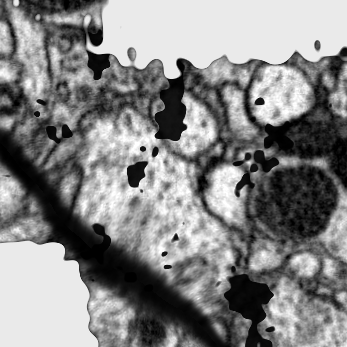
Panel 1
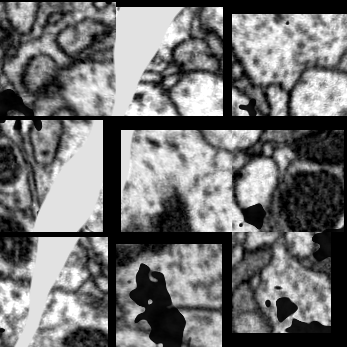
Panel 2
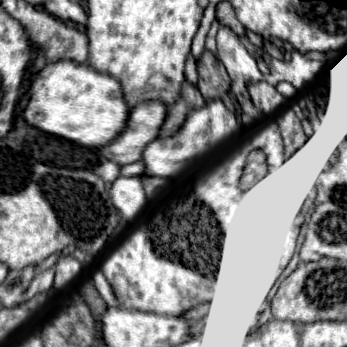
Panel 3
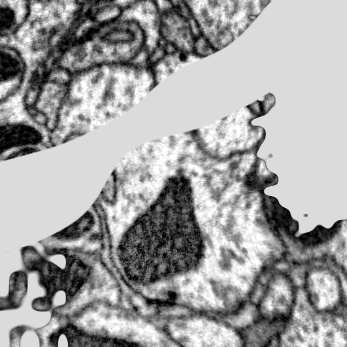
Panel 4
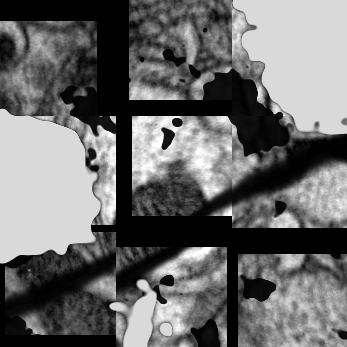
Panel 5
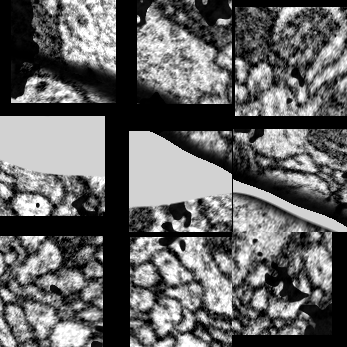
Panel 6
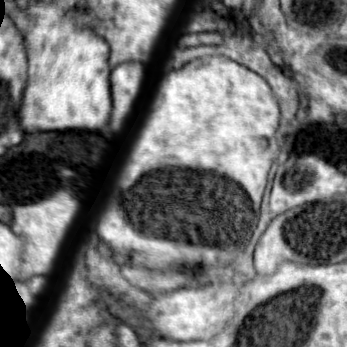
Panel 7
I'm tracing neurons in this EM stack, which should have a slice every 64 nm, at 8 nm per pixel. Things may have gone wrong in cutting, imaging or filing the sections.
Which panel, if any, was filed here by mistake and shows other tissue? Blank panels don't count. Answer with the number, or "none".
6

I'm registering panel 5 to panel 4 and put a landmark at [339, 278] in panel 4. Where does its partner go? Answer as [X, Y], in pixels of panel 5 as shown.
[302, 214]

